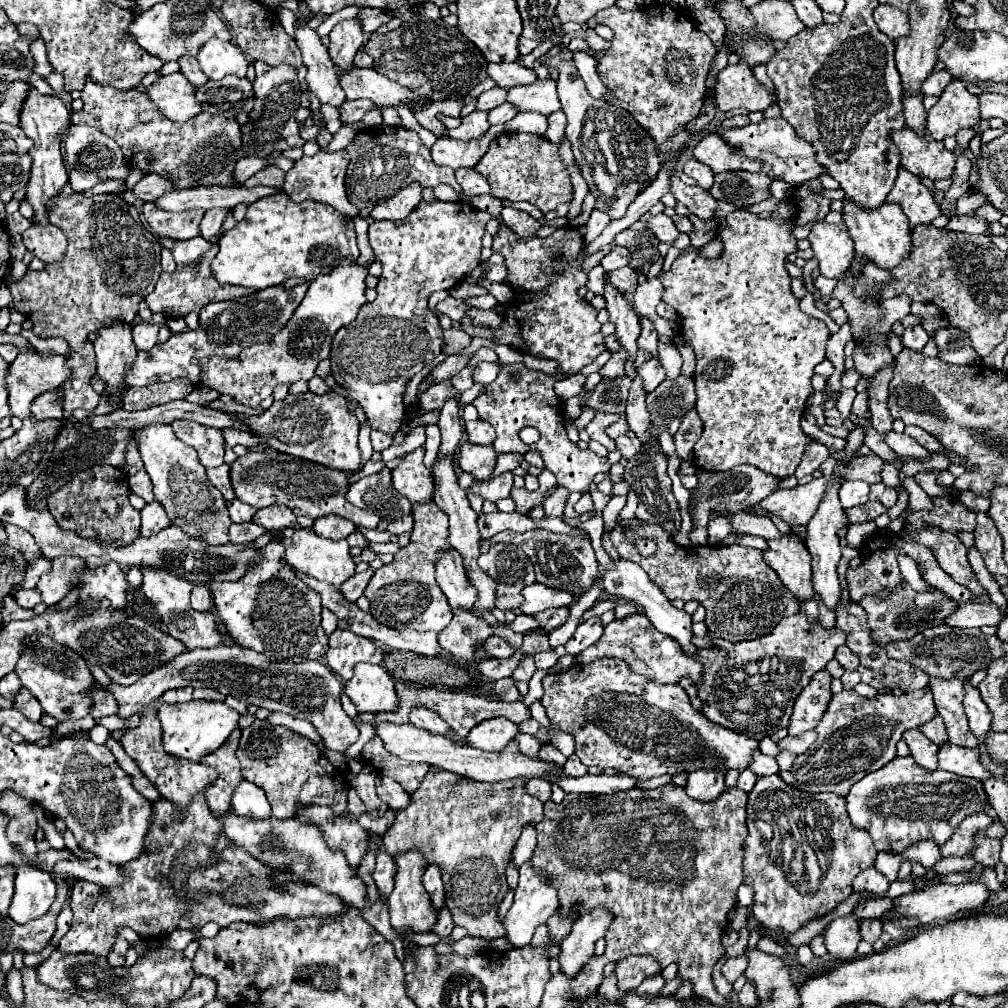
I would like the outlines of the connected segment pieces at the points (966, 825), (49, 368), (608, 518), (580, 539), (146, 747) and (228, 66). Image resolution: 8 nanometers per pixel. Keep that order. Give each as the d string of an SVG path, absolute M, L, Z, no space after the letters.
M984 812L974 813L966 817L954 832L954 836L950 836L948 842L944 842L940 846L940 854L942 856L972 856L974 852L974 834L978 830L986 829L992 824L993 819Z
M20 352L12 364L8 364L8 376L6 376L6 386L8 386L8 404L12 410L12 416L18 416L20 420L30 416L30 404L32 400L48 390L58 388L68 380L68 368L64 366L66 358L58 354L38 354L38 352Z
M611 496L606 508L602 512L602 518L604 521L604 526L609 532L615 528L617 524L617 517L626 504L626 496Z
M506 530L506 532L496 534L494 538L482 539L481 552L487 552L492 542L506 542L506 544L520 546L534 564L536 582L540 582L544 586L550 586L556 590L566 590L566 592L572 592L574 596L580 596L598 580L598 562L596 562L596 554L592 550L592 544L590 544L590 536L586 532L582 532L582 534L554 534L548 530L532 530L532 532L518 534L518 532Z
M152 706L144 710L140 726L134 728L134 730L128 730L124 734L122 748L138 764L138 768L144 772L144 776L156 786L156 790L160 792L160 798L170 800L176 806L176 810L184 810L198 792L204 792L218 778L216 768L204 766L200 762L192 764L188 760L176 760L174 756L168 756L162 750L162 730L160 730L160 722L158 722L156 710Z
M208 40L208 44L200 48L200 56L196 60L202 66L204 74L212 80L220 80L228 74L244 78L248 68L244 52L232 42L222 42L222 40Z

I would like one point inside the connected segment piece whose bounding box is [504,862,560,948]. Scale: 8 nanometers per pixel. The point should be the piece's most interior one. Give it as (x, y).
(535, 901)

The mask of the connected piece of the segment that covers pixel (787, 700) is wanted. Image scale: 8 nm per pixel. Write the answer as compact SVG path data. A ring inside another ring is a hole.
M798 612L794 616L780 620L780 624L772 630L772 634L766 634L756 640L740 642L734 648L734 652L728 652L722 648L698 648L698 658L700 658L700 664L704 666L704 672L702 672L700 682L694 686L698 690L698 698L704 704L702 714L708 720L712 720L724 728L752 736L756 740L772 736L776 730L788 726L794 700L798 698L802 688L810 682L810 678L818 670L826 668L826 664L834 658L836 648L842 646L844 642L846 642L846 636L840 628L824 630L820 624L812 626L806 620L806 614Z

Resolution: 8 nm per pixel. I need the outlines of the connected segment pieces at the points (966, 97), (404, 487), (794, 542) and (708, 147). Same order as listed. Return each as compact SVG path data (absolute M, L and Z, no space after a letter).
M952 80L946 92L928 112L928 132L934 140L954 136L960 128L974 128L980 122L978 96L970 94L960 80Z
M416 448L414 452L406 454L392 470L394 488L410 502L426 502L434 492L434 478L424 466L424 452L424 448Z
M796 534L782 536L780 540L768 540L770 550L764 552L764 560L778 574L784 586L794 594L796 600L804 602L814 596L810 572L812 558L808 548Z
M714 132L706 134L694 148L694 158L702 164L710 166L714 174L728 172L728 170L746 170L746 172L758 172L762 164L756 164L756 160L748 160L742 152L736 152L734 148L728 148Z

